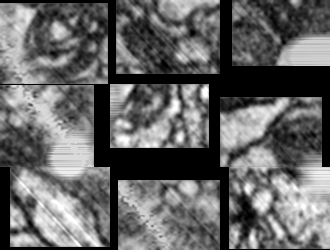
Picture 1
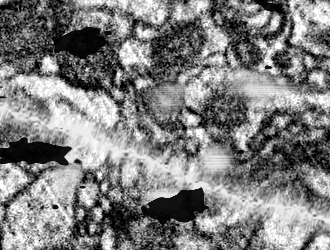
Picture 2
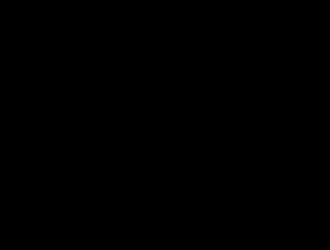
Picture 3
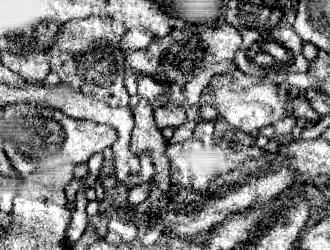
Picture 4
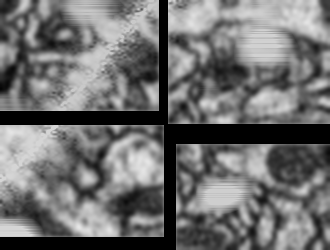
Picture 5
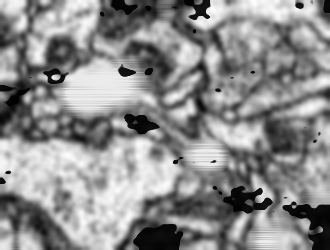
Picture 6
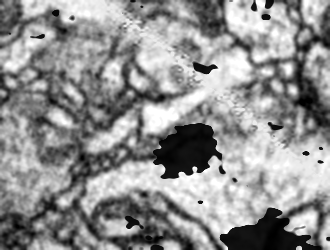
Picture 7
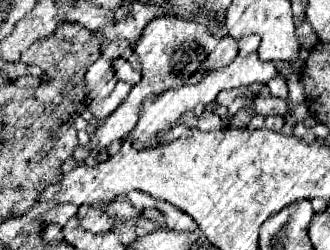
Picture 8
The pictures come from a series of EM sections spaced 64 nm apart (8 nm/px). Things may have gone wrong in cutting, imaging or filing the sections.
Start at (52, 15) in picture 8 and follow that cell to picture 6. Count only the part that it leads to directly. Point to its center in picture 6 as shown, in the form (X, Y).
(325, 56)

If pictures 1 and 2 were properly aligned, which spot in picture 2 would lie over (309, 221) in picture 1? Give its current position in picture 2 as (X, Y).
(41, 220)

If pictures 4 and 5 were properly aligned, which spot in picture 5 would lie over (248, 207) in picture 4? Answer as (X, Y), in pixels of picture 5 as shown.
(74, 200)

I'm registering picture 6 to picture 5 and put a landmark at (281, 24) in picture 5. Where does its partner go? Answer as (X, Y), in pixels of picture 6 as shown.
(284, 18)

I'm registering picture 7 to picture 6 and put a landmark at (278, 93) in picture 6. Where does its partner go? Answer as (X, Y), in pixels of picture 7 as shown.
(57, 97)

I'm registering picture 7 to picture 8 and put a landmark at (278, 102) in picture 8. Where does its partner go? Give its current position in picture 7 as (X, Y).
(271, 100)

